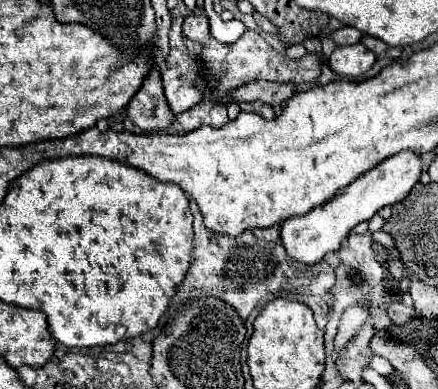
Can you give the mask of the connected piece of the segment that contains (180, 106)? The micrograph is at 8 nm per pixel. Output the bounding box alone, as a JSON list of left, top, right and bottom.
[162,16,206,114]

